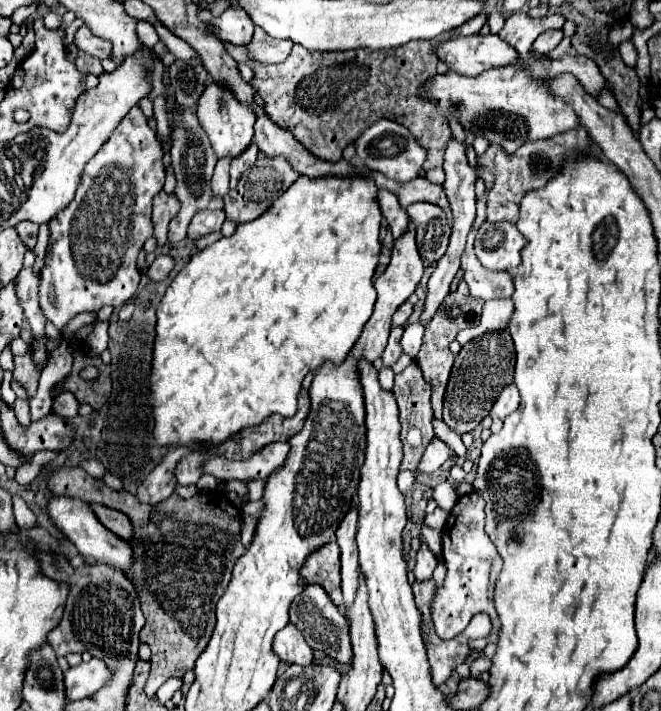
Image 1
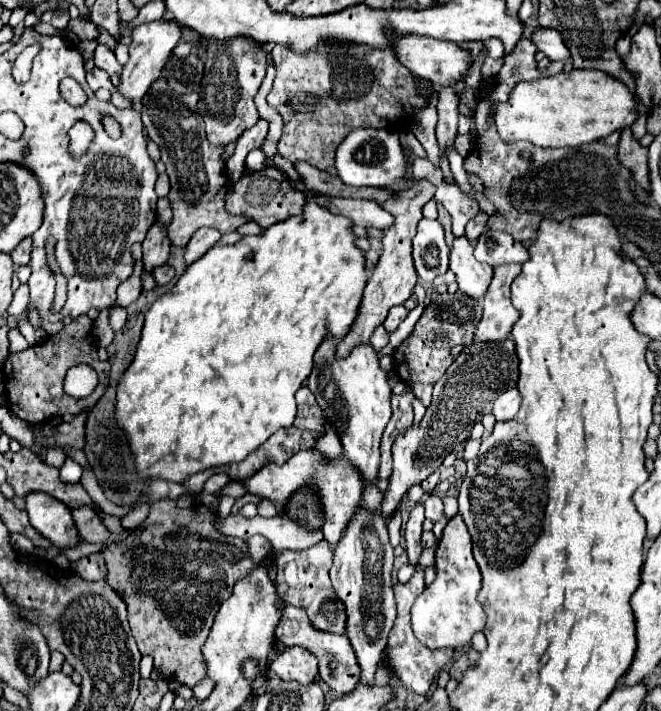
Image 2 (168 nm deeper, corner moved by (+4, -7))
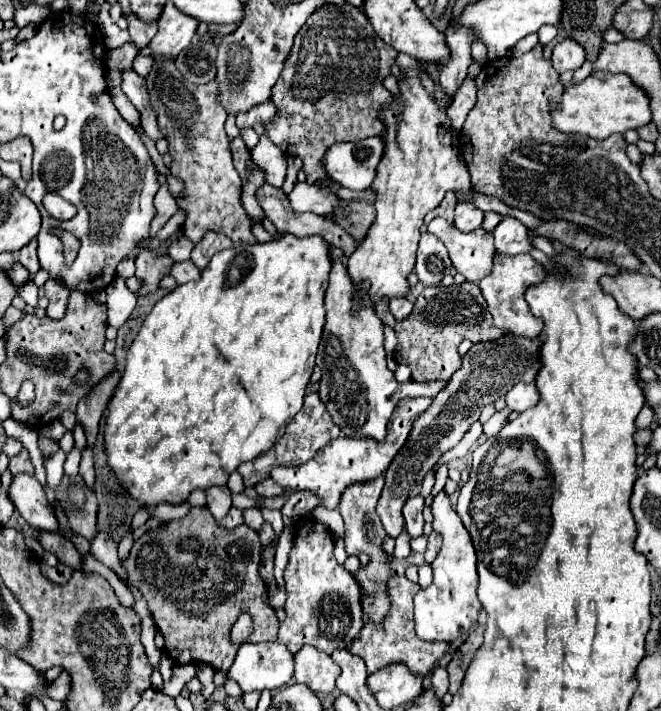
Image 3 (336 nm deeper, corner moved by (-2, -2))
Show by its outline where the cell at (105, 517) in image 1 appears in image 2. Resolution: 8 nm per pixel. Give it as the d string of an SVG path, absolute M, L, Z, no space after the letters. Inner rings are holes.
M78 506L78 508L72 508L72 518L74 518L74 524L78 528L78 538L82 542L104 542L110 532L108 528L98 520L96 512L90 508L90 506Z

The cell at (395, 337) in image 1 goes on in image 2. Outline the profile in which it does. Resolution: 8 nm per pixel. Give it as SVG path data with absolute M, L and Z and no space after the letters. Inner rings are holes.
M378 326L378 328L374 330L374 334L370 336L370 344L374 346L374 350L376 350L376 352L380 352L380 350L388 344L388 336L390 336L390 334L386 332L386 328L384 328L384 326Z

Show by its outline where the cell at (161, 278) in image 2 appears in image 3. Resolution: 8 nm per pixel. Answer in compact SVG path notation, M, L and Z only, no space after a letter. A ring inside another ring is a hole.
M182 261L182 263L174 263L170 275L178 281L178 285L188 283L188 281L196 281L200 277L200 271L194 267L192 261Z

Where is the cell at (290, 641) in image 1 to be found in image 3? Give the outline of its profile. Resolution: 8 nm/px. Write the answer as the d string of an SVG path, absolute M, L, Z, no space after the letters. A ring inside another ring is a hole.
M304 645L294 655L294 681L312 687L316 693L330 693L340 675L340 667L330 655L312 645Z

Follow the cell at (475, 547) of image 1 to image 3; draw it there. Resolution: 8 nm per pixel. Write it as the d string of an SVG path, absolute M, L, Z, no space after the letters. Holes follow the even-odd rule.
M440 491L434 497L432 511L434 511L432 527L436 533L442 535L444 543L438 557L432 563L434 567L432 585L420 589L414 597L414 623L418 637L424 641L454 641L472 629L482 611L482 603L476 597L476 585L478 585L476 551L468 535L468 529L464 527L460 515L452 509L450 499L444 491Z

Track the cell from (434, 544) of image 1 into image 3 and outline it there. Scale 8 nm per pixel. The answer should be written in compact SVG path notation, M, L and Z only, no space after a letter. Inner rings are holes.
M404 575L402 577L392 577L390 579L390 599L392 599L392 609L384 621L384 625L376 627L372 623L366 623L358 637L352 641L350 651L366 661L366 667L370 673L376 673L378 669L384 669L392 663L404 663L414 675L426 677L434 665L448 653L450 643L438 643L438 641L422 641L418 639L414 631L414 595L420 591L418 583L408 581Z

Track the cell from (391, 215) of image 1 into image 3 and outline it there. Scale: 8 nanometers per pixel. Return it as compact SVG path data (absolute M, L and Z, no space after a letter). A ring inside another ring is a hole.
M296 183L292 193L288 195L292 201L292 209L298 213L312 211L318 215L332 215L336 209L336 203L340 201L336 193L332 193L328 187L316 187L308 183Z

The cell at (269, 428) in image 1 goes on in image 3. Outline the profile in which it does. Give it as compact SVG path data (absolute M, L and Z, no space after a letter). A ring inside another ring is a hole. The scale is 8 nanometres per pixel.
M308 383L302 411L286 427L286 443L278 441L272 449L268 449L266 453L262 453L254 459L254 485L258 481L266 479L270 469L276 465L300 465L300 463L312 459L318 449L322 449L328 441L332 441L336 437L340 437L340 429L336 427L336 423L332 423L332 417L328 415L324 403L318 397L318 383Z

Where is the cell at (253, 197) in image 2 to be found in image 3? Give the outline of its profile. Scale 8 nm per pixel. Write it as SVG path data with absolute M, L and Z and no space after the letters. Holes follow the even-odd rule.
M264 183L256 191L256 199L260 207L264 209L266 217L276 225L278 233L292 233L296 237L308 237L308 235L320 235L330 245L340 247L346 257L350 257L356 249L356 241L332 219L314 215L314 213L296 213L292 211L288 203L288 195L280 187L272 187Z

